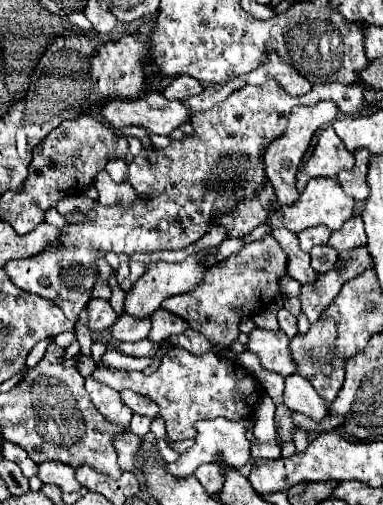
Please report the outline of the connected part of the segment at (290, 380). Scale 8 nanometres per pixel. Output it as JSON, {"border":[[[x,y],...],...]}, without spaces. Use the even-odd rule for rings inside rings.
{"border":[[[297,374],[285,377],[285,393],[283,403],[295,413],[303,413],[309,419],[321,421],[327,415],[327,405],[323,403],[323,397],[317,395],[317,391],[307,383],[303,377]]]}

